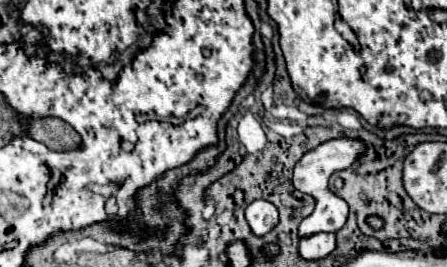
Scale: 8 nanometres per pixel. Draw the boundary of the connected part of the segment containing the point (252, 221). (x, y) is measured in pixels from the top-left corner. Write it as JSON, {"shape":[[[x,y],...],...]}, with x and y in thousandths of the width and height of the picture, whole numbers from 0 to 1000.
{"shape":[[[570,749],[553,772],[553,831],[575,884],[593,884],[624,839],[624,787],[597,749]]]}

